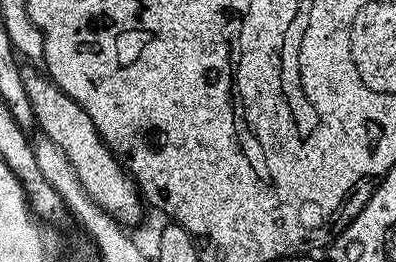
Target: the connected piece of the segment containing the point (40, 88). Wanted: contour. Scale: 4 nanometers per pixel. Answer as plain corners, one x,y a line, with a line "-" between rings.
35,65
20,66
21,82
25,84
25,94
29,97
29,105
35,114
35,127
44,136
55,142
64,151
65,157
72,163
86,193
105,211
111,214
116,222
122,225
135,223
143,215
145,200
135,186
134,179
127,174
122,163
105,145
105,141
97,133
89,113
73,101
46,74
41,73

